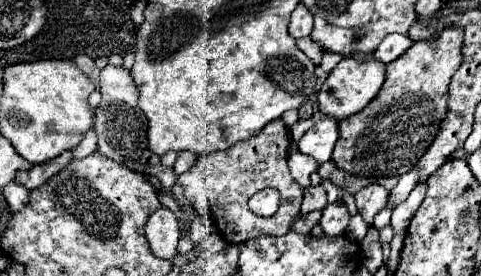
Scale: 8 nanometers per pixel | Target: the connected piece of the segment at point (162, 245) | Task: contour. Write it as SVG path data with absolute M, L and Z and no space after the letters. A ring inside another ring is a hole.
M159 207L155 213L149 215L149 221L145 225L145 235L153 249L153 255L171 259L177 253L177 241L181 235L177 215L167 207Z

